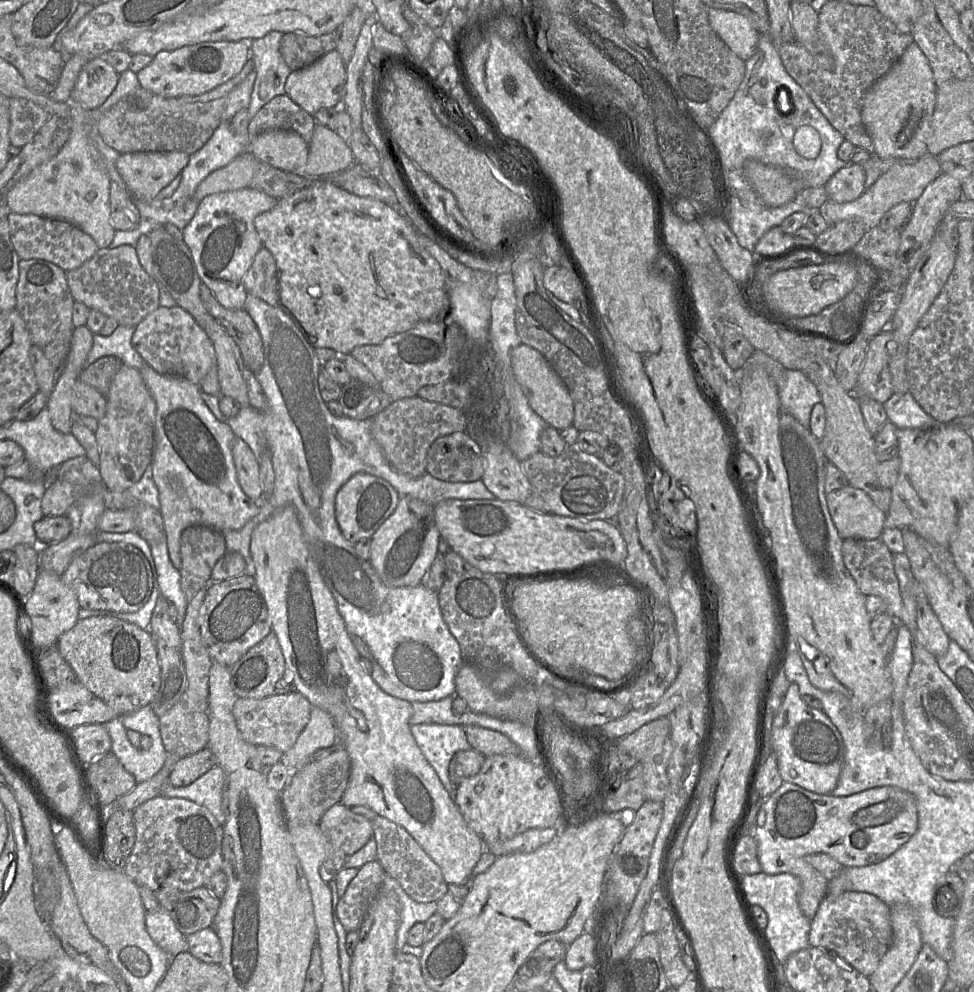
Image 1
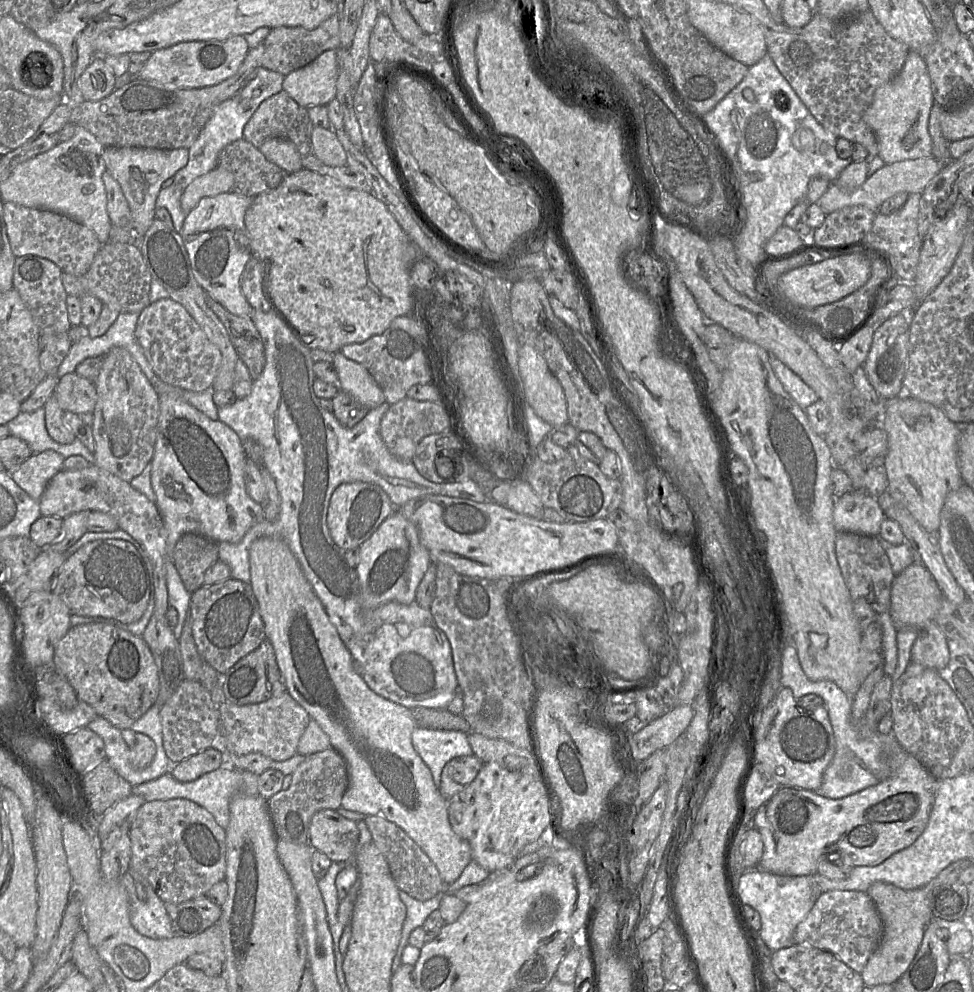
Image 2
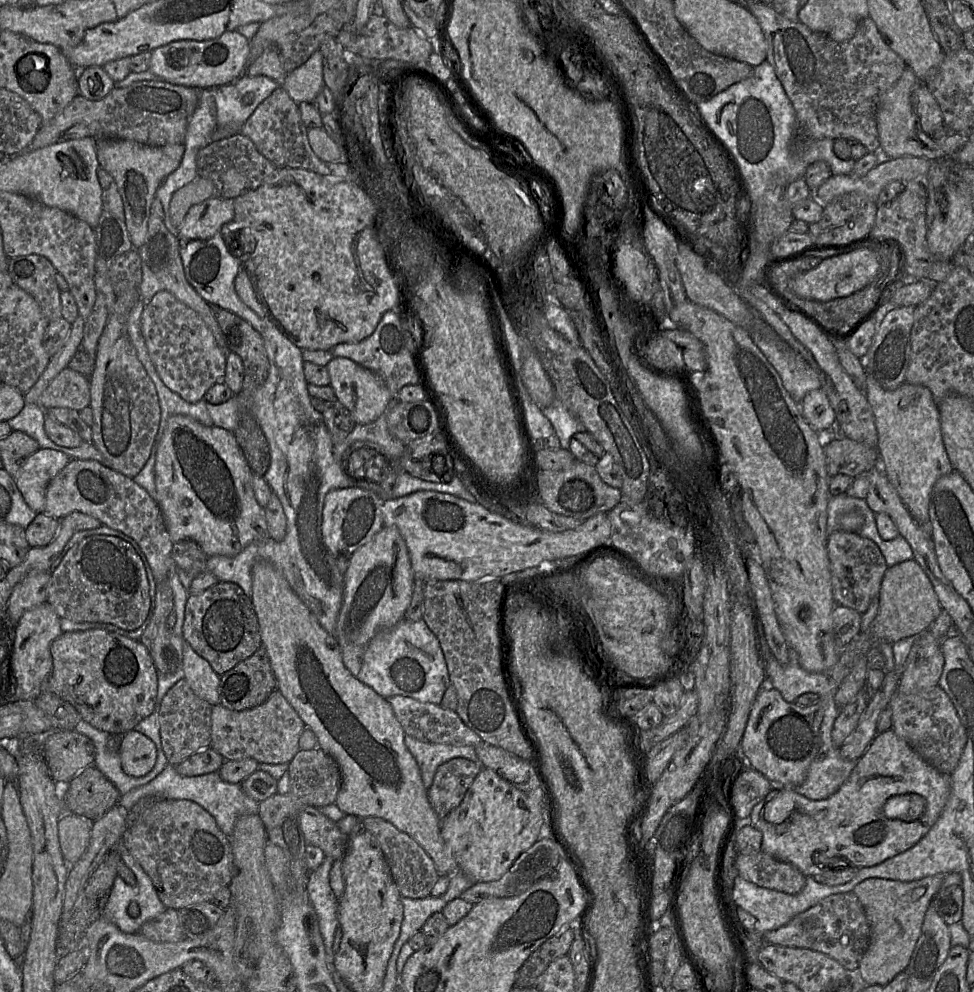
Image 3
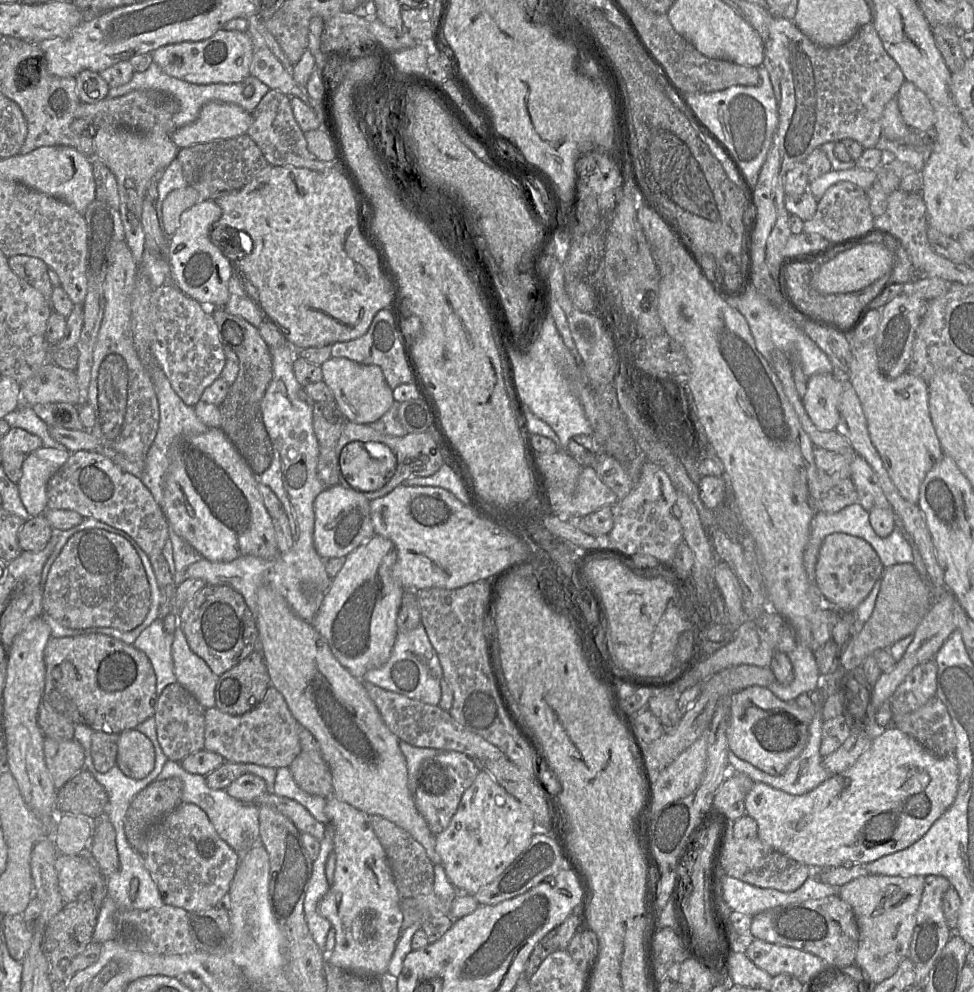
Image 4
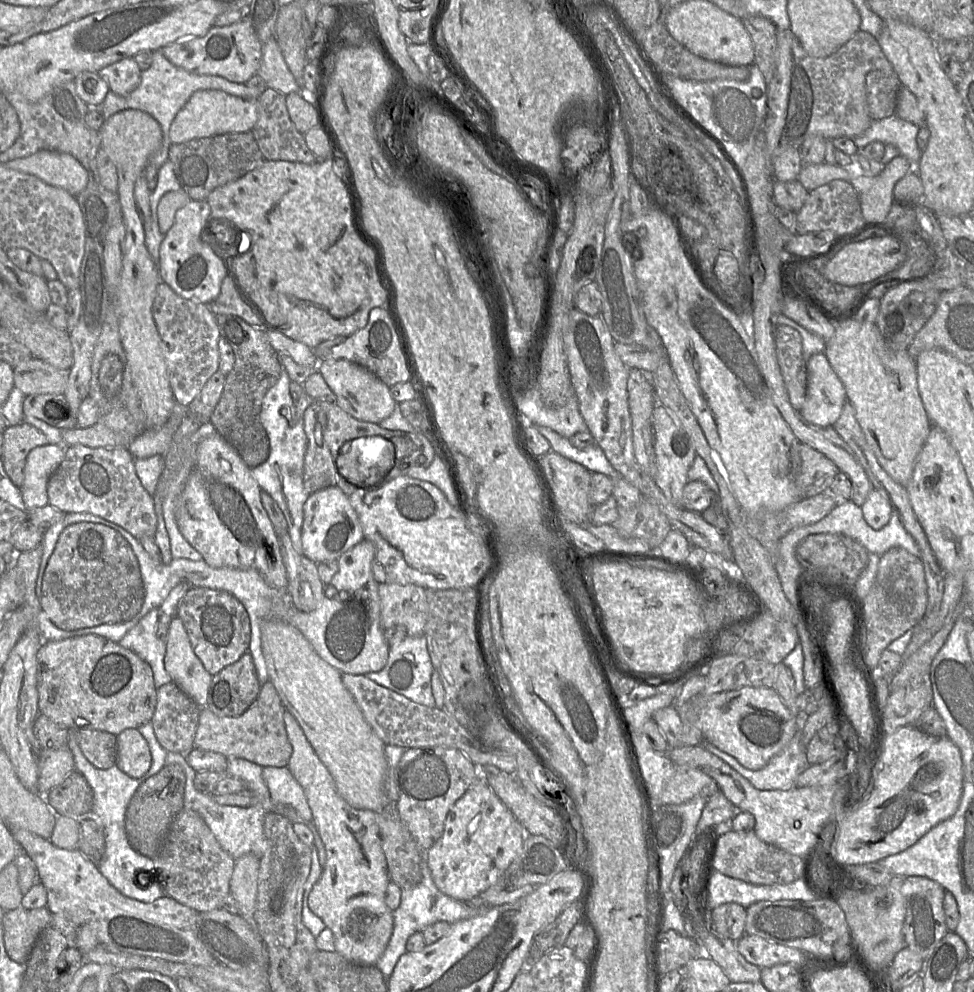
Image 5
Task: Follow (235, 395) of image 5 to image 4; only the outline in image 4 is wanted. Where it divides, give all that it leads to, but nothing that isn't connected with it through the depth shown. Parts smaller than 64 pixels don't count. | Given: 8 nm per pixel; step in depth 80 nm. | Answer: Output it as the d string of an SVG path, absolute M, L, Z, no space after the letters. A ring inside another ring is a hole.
M214 308L212 315L223 347L230 348L239 359L237 378L229 386L225 399L219 405L220 429L234 444L257 477L268 468L272 459L272 445L263 424L261 410L263 396L273 377L271 350L258 328L240 316L227 313L223 308Z

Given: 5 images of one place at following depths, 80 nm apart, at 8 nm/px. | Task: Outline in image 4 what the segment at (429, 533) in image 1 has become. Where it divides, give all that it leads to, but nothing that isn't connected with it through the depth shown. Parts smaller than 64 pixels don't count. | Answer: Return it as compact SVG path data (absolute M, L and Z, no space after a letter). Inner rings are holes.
M374 535L364 542L345 557L317 614L309 622L355 678L361 679L368 670L384 665L395 644L397 617L405 592L392 575L396 560L397 551L391 540Z

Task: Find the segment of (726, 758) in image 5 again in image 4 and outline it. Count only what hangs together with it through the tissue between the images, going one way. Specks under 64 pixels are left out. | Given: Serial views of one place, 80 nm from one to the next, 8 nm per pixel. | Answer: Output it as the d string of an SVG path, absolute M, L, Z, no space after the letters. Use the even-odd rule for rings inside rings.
M816 712L809 728L808 741L802 752L793 759L785 771L777 776L767 774L758 768L754 767L750 763L743 761L736 757L736 755L729 750L728 753L728 763L731 769L736 773L742 773L750 777L754 783L764 783L778 790L784 791L791 795L803 795L813 790L815 787L820 785L822 782L830 777L830 774L823 768L822 760L823 757L819 752L821 744L821 729L823 725L823 719L821 717L821 712Z

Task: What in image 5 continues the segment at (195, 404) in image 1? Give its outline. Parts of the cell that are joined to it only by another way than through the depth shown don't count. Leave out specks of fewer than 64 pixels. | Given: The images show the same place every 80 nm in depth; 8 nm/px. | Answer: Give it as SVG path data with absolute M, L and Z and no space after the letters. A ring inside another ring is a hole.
M219 434L201 440L195 451L191 471L177 499L174 515L178 529L213 568L255 569L275 589L287 590L288 578L280 551L278 535L261 503L261 489L238 452Z

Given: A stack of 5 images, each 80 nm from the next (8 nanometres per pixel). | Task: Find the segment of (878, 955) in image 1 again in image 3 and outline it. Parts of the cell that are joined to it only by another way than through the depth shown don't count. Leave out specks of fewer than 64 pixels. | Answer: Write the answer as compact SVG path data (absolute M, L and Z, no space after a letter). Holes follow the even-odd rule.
M850 891L825 897L787 924L768 931L763 936L765 943L822 952L851 973L857 973L860 960L869 945L870 925L857 896Z

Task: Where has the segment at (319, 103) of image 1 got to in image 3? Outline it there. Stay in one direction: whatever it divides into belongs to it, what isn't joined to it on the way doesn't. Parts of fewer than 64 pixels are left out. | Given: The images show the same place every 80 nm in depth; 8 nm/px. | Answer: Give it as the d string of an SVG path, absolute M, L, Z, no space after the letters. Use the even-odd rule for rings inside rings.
M315 51L304 64L287 73L280 86L296 103L313 103L325 86L321 52Z

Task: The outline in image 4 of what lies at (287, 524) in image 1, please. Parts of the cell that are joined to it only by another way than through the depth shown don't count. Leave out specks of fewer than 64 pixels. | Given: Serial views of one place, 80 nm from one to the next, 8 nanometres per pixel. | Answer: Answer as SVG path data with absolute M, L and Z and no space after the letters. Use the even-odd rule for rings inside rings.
M261 587L257 591L256 624L258 629L258 637L261 644L261 653L267 666L271 685L274 686L274 688L282 694L293 717L298 721L300 725L307 729L317 741L321 756L331 771L333 781L333 795L338 800L353 806L354 808L368 814L369 816L380 815L395 823L397 826L407 831L417 842L423 846L433 866L441 865L441 858L435 850L436 835L430 831L427 822L417 810L412 794L408 788L408 769L405 757L399 748L399 739L389 730L389 728L384 723L376 705L371 700L366 689L364 688L362 680L353 677L349 671L338 662L338 660L333 655L327 641L315 630L315 628L309 622L297 616L292 611L285 598L271 587Z

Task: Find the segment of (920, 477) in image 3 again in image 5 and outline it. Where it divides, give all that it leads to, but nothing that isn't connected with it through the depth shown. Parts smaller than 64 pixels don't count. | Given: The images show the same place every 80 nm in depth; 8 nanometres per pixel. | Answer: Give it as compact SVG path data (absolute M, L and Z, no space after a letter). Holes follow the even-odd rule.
M857 318L835 324L834 335L826 341L824 353L844 385L846 400L855 408L856 419L878 462L893 480L906 487L911 481L918 454L931 430L931 421L918 390L915 360L908 350L890 349L876 322L861 322Z

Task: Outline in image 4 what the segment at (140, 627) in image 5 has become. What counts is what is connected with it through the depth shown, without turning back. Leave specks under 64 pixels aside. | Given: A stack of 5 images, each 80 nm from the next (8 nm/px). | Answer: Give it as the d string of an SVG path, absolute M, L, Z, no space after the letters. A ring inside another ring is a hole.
M157 618L139 634L132 644L145 653L153 667L156 676L156 704L164 688L176 683L171 658L172 641L173 635L164 631L162 620Z

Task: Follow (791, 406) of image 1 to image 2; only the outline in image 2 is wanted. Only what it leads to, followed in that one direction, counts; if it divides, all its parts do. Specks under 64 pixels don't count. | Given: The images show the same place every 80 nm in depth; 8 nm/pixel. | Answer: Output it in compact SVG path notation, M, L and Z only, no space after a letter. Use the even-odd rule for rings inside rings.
M769 353L769 360L783 389L803 411L819 399L816 392L778 358Z

